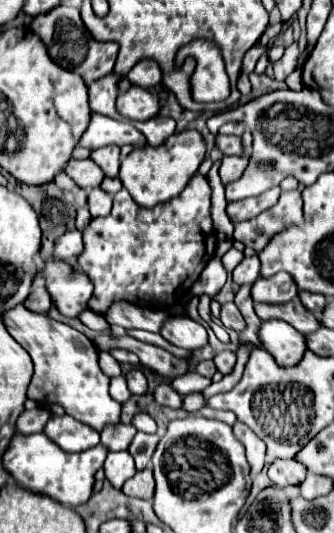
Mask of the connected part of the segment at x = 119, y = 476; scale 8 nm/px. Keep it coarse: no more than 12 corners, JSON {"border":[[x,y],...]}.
{"border":[[127,450],[109,452],[107,480],[121,488],[137,472]]}

